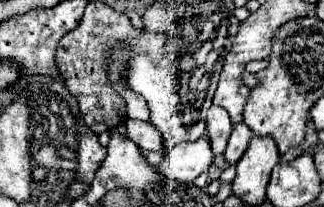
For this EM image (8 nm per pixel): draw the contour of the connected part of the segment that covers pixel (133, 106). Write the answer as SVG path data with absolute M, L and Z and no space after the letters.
M117 83L117 91L121 91L127 99L127 115L131 119L141 119L141 121L149 121L149 107L147 107L147 101L137 95L135 91L127 91L123 89L121 83Z

